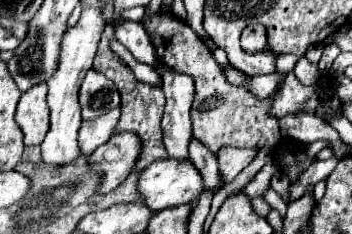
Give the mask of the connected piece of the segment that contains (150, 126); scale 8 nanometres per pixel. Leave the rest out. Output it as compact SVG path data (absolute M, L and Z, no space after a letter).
M105 26L103 34L101 34L101 40L99 40L99 48L97 48L97 54L95 54L93 68L101 70L121 92L121 118L119 118L119 124L115 126L115 132L117 134L133 132L133 134L139 136L141 152L139 152L135 170L145 170L151 162L167 158L167 152L165 152L165 146L163 146L163 134L161 134L161 114L163 114L165 98L163 98L163 94L159 94L159 88L137 82L131 68L125 66L123 62L119 62L119 58L109 48L109 40L113 40L113 36L115 36L115 30L111 26Z

